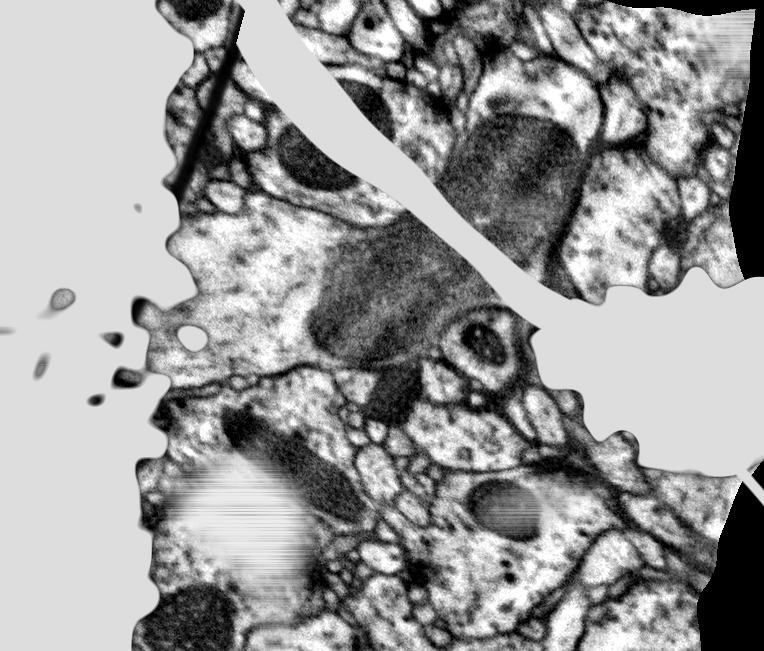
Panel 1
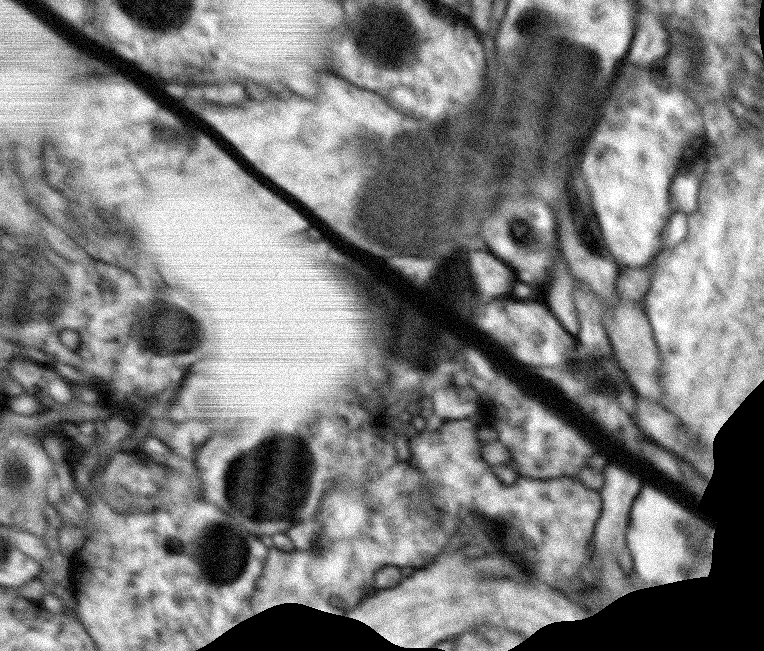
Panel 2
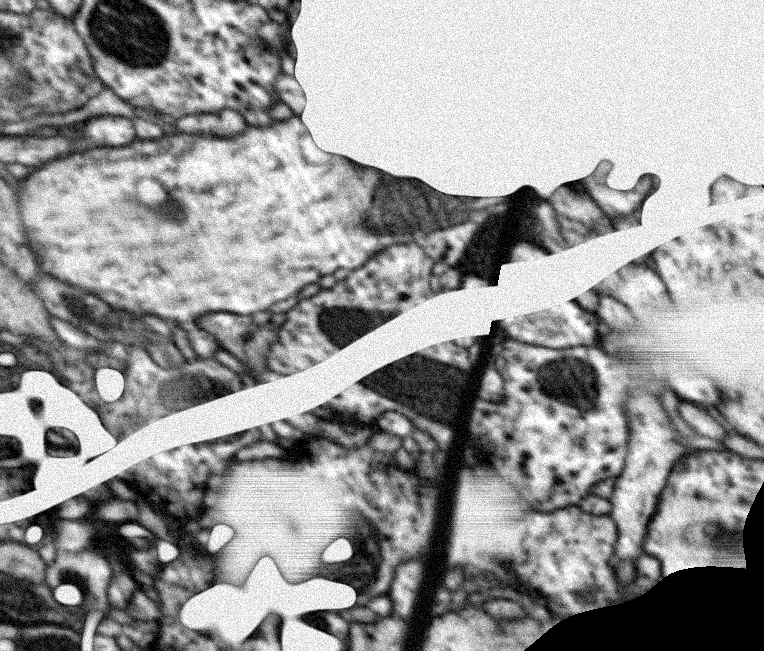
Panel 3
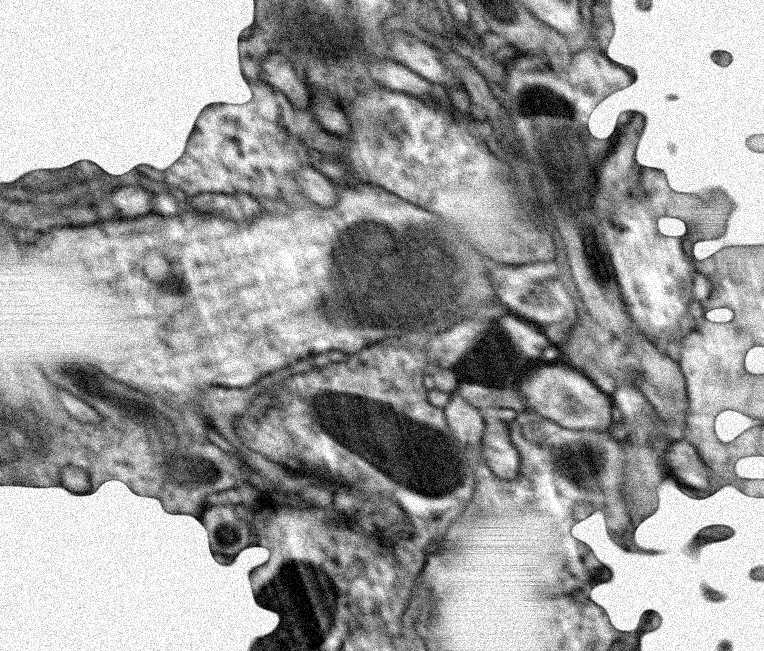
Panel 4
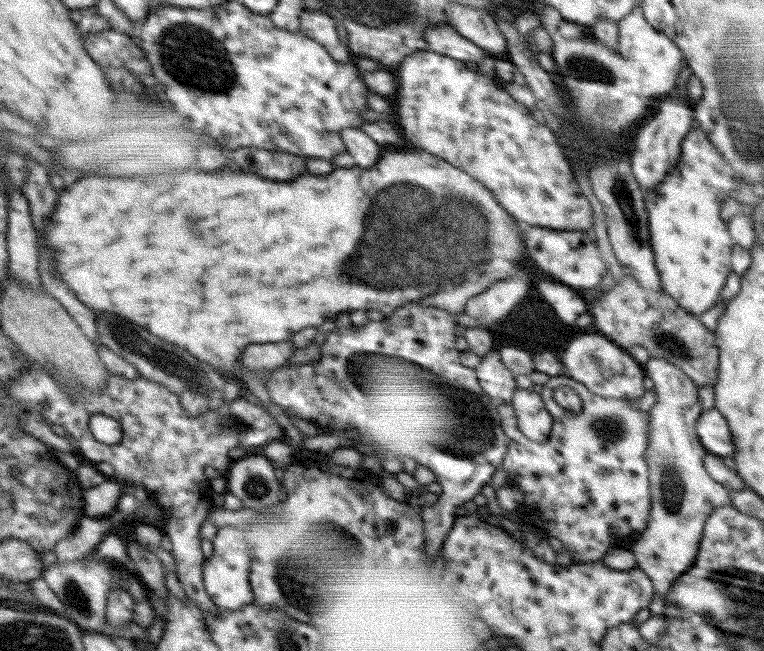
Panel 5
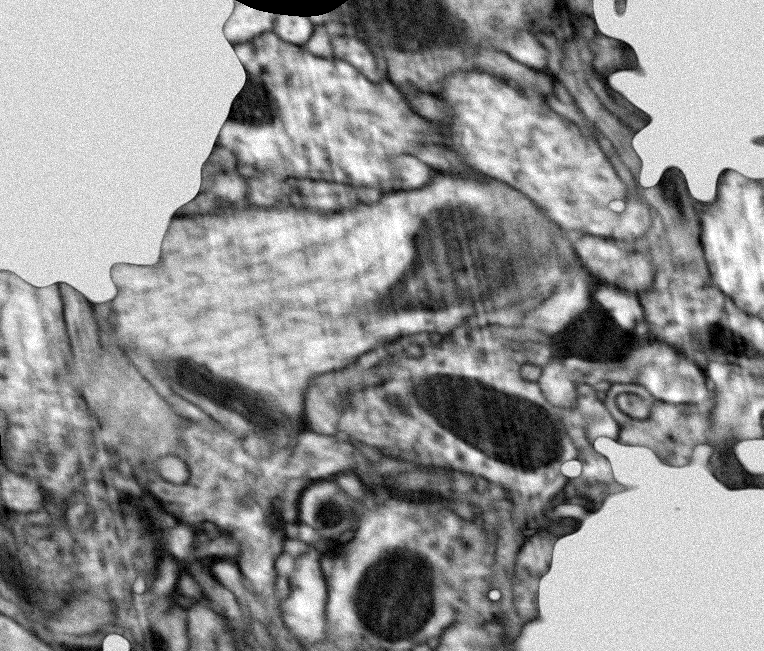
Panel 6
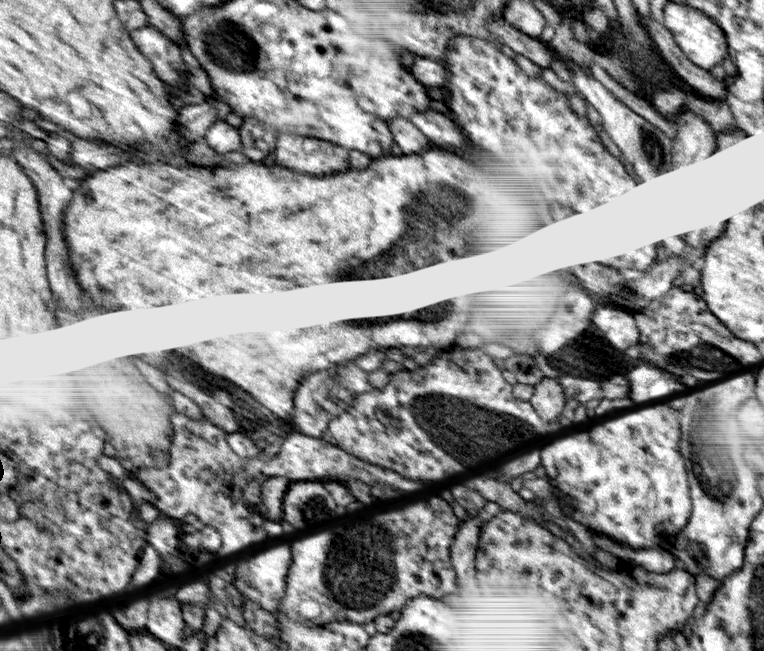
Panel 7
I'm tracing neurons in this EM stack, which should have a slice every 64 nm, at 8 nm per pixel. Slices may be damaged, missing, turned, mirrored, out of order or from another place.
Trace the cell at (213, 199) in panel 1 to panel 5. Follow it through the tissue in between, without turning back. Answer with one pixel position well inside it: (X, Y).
(366, 153)

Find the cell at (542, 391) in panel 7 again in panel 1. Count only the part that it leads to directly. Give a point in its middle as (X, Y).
(381, 482)

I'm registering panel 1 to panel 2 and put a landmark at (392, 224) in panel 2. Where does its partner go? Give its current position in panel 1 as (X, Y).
(341, 336)

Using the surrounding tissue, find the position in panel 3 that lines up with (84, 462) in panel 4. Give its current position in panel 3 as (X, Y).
(90, 396)

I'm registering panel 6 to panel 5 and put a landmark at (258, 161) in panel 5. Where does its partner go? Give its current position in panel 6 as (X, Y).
(305, 191)

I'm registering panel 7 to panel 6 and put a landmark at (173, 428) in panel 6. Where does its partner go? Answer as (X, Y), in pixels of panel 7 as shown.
(159, 415)

